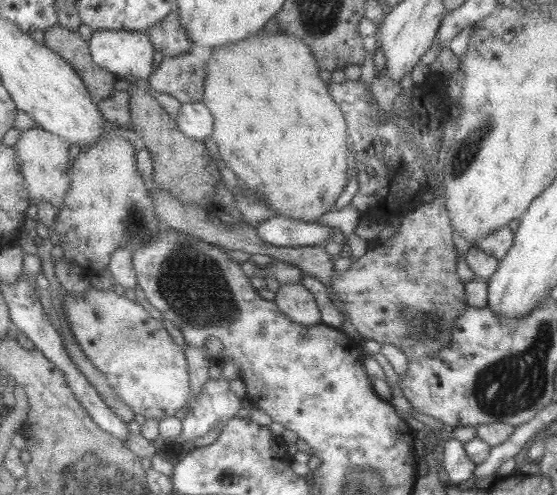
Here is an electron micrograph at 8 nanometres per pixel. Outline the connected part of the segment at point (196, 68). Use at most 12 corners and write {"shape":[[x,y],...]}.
{"shape":[[163,58],[146,85],[184,104],[201,101],[204,61]]}

